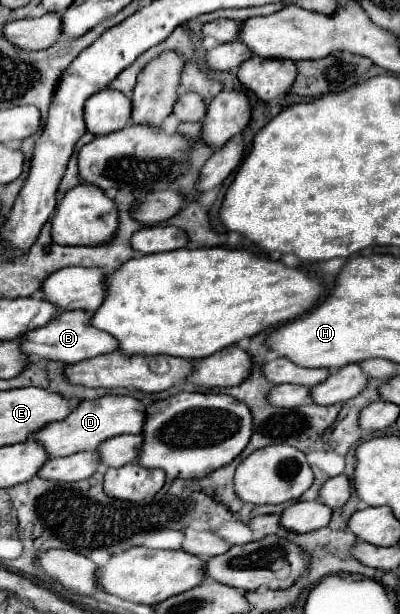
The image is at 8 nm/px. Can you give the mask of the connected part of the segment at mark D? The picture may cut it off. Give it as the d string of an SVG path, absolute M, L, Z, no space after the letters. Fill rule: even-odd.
M106 395L94 401L80 401L70 415L64 421L48 423L48 427L42 427L32 435L36 443L48 451L48 457L66 457L74 455L80 451L94 451L102 441L124 435L124 433L134 433L138 435L144 425L144 415L146 415L146 405L134 397L124 397L124 395Z

